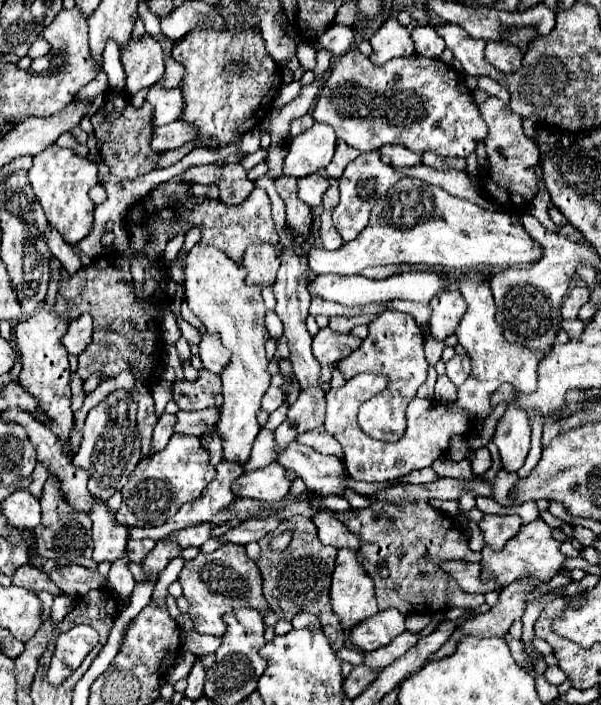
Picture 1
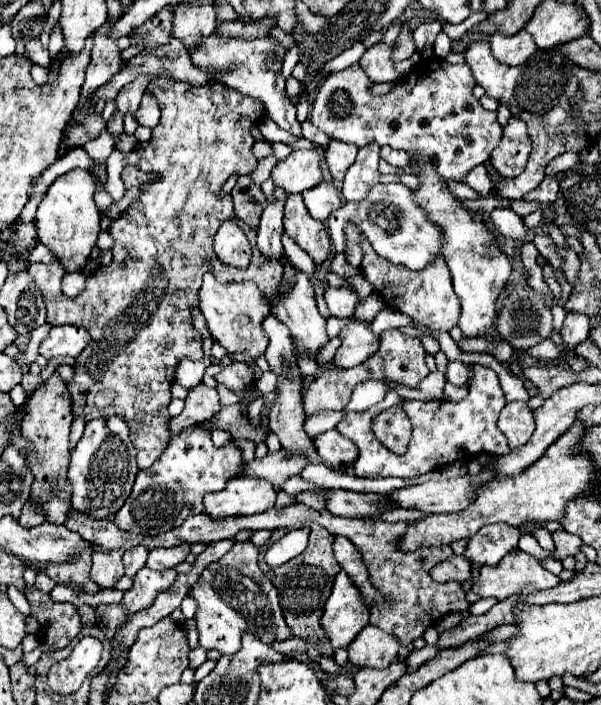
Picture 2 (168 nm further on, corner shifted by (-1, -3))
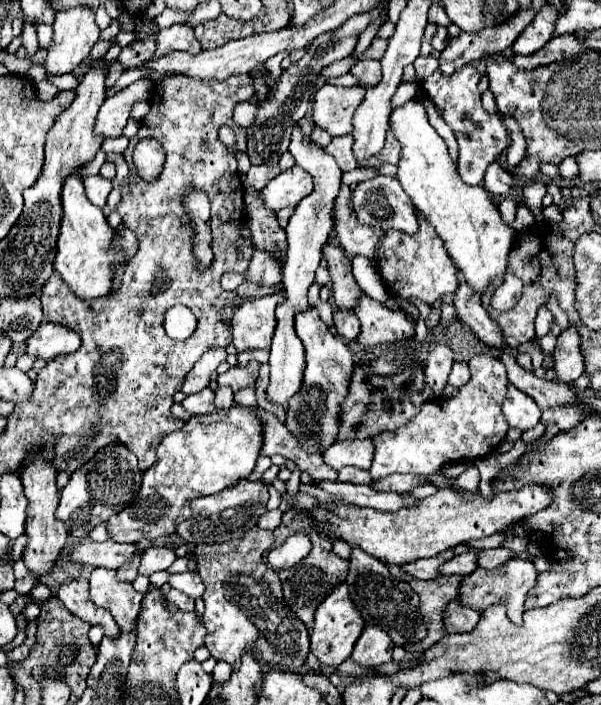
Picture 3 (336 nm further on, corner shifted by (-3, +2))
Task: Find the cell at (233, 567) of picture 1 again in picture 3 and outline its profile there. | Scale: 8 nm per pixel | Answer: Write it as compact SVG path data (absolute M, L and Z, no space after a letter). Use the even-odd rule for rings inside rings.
M252 528L248 530L240 540L230 540L224 544L200 544L196 546L196 560L198 560L198 574L206 586L204 592L204 626L206 626L206 648L216 660L224 660L236 668L234 664L240 664L240 656L248 650L256 650L260 658L264 658L266 666L282 666L286 670L296 670L300 674L300 668L306 664L308 652L310 652L310 640L308 640L308 630L296 614L292 614L284 606L282 598L282 582L278 574L262 562L262 554L270 550L274 544L274 534L272 530L262 530L262 528Z

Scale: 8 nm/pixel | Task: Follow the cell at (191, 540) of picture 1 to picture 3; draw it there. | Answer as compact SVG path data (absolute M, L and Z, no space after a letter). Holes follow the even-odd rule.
M148 548L142 552L142 562L138 566L138 574L150 576L158 570L166 570L174 562L174 550L170 548Z

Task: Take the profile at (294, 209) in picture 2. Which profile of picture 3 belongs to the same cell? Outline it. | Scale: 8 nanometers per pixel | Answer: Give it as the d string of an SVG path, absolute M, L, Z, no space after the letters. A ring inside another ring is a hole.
M326 244L324 256L328 260L328 270L332 276L332 294L334 294L336 306L340 310L354 310L356 298L360 298L362 290L358 288L358 284L352 276L352 264L350 264L346 252L338 246Z

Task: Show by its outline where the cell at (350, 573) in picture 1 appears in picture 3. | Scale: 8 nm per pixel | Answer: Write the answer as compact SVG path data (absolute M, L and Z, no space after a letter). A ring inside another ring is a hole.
M340 584L316 608L314 628L312 628L312 634L310 634L310 650L320 660L322 666L338 666L346 658L350 658L352 648L354 648L358 636L362 634L362 628L364 628L364 618L360 618L360 612L354 608L354 604L350 600L350 594L348 594L348 586Z

